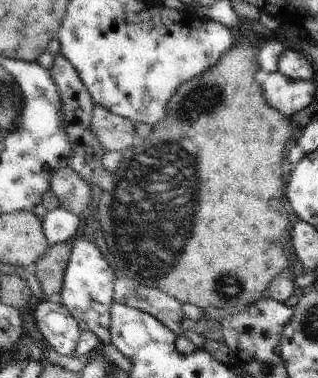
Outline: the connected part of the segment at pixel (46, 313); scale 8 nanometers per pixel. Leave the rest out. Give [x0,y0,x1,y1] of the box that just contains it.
[30,299,81,357]

